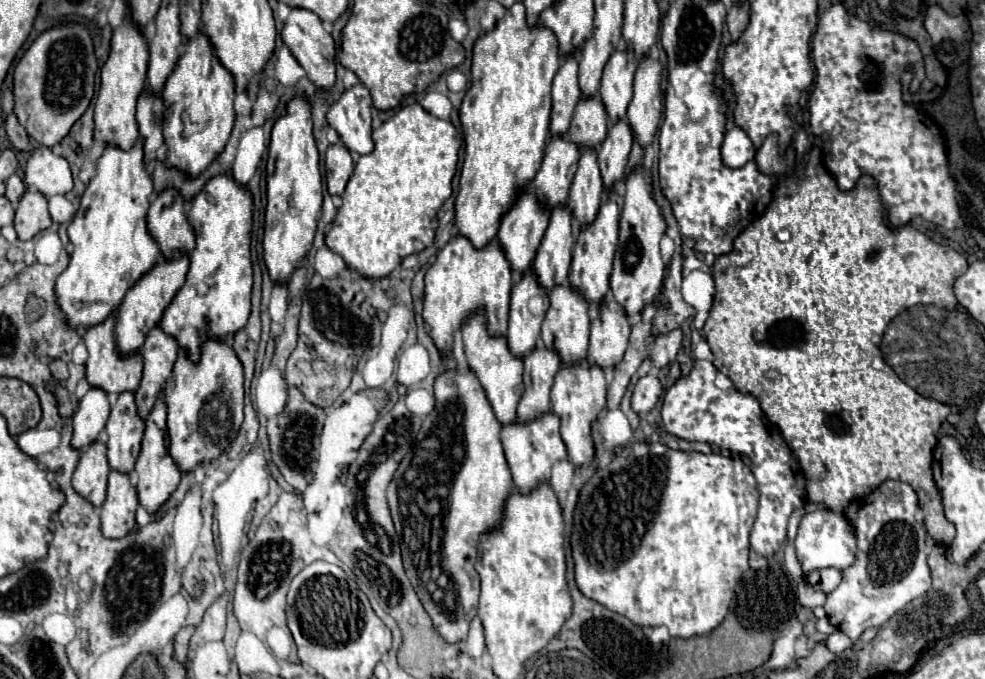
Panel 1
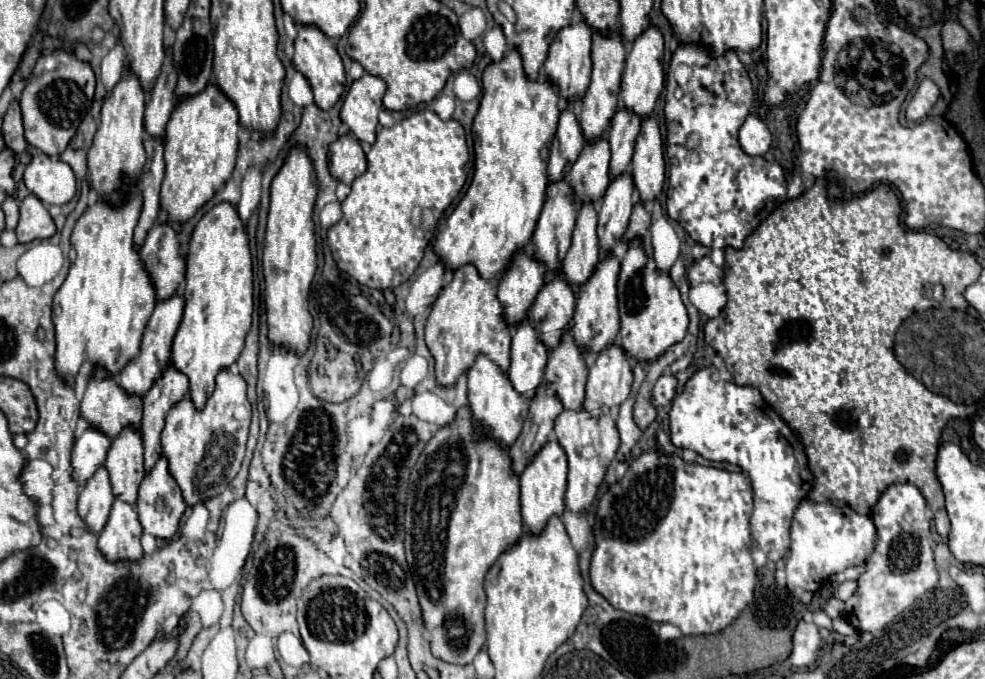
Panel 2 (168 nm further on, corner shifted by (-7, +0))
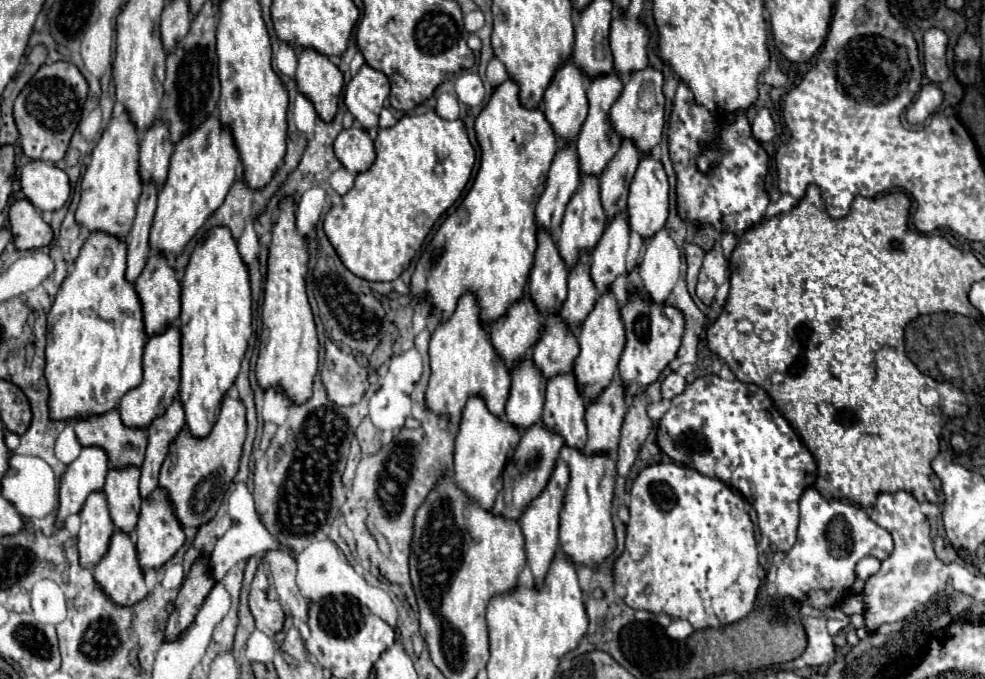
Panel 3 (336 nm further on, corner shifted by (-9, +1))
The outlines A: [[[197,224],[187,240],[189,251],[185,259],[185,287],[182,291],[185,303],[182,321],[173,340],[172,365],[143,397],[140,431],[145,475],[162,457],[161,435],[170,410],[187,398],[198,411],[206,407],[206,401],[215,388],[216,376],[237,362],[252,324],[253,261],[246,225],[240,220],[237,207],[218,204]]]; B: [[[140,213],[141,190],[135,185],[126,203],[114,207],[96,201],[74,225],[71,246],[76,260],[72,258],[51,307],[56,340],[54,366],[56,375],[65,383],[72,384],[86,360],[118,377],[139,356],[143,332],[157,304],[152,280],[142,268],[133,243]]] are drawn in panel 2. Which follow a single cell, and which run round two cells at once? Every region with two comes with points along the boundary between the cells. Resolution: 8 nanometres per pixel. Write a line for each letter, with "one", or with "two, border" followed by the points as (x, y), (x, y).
A: two, border (172, 363), (187, 379), (188, 397)
B: one

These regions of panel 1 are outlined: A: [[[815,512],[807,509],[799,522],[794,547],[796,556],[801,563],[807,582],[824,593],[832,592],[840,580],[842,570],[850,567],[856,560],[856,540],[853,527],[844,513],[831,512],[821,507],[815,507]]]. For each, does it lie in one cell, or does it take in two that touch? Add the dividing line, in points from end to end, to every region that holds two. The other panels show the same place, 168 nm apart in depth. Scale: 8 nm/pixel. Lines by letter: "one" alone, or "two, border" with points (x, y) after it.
A: two, border (841, 571), (836, 567), (820, 567), (812, 569), (806, 575)

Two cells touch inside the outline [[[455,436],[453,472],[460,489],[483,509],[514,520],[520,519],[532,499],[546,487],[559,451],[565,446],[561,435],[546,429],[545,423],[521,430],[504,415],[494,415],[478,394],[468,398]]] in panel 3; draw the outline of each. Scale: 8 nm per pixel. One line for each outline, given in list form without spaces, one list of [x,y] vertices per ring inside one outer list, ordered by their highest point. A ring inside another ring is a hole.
[[[471,395],[462,410],[462,416],[456,432],[456,445],[453,450],[453,472],[455,481],[471,501],[477,501],[483,509],[491,510],[498,493],[503,486],[503,471],[514,456],[514,450],[520,443],[523,430],[508,422],[504,415],[494,415],[489,411],[481,395]]]
[[[538,422],[523,430],[514,456],[503,471],[503,486],[494,502],[493,513],[519,520],[532,499],[536,498],[548,484],[562,446],[565,446],[564,439],[553,430],[546,429],[545,423]]]

